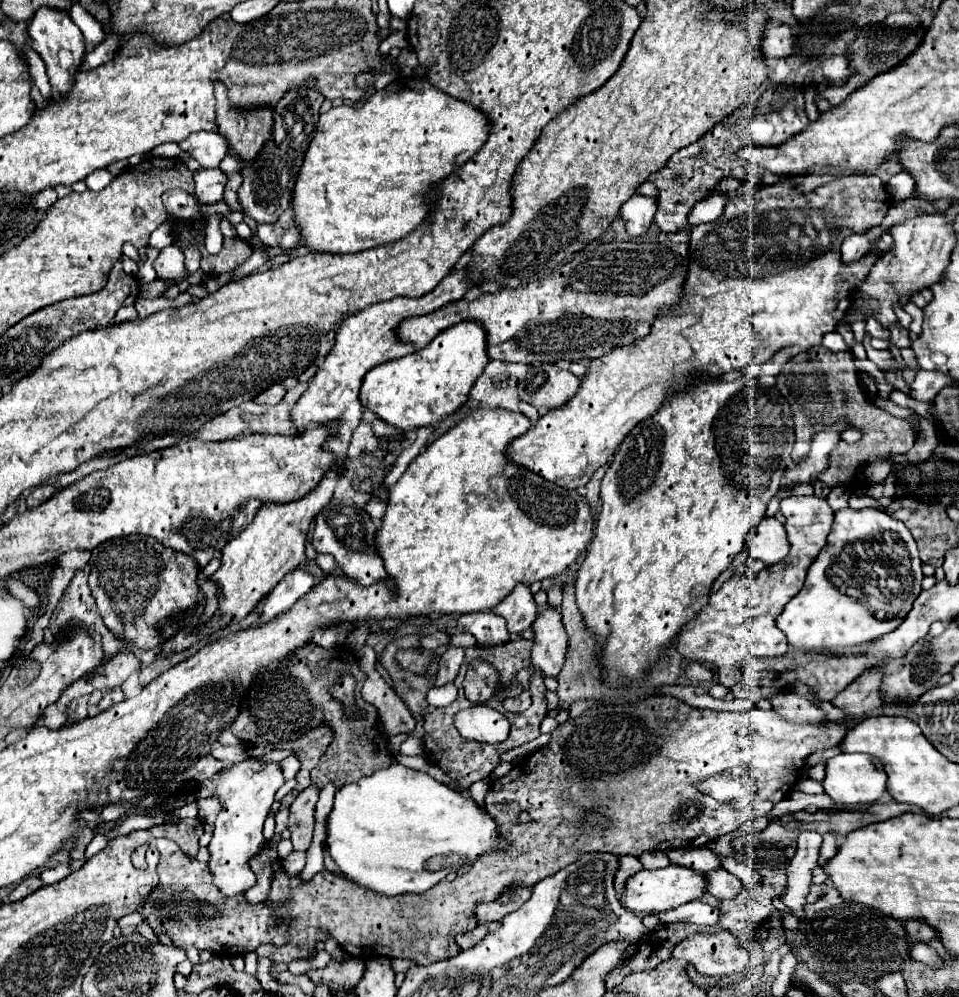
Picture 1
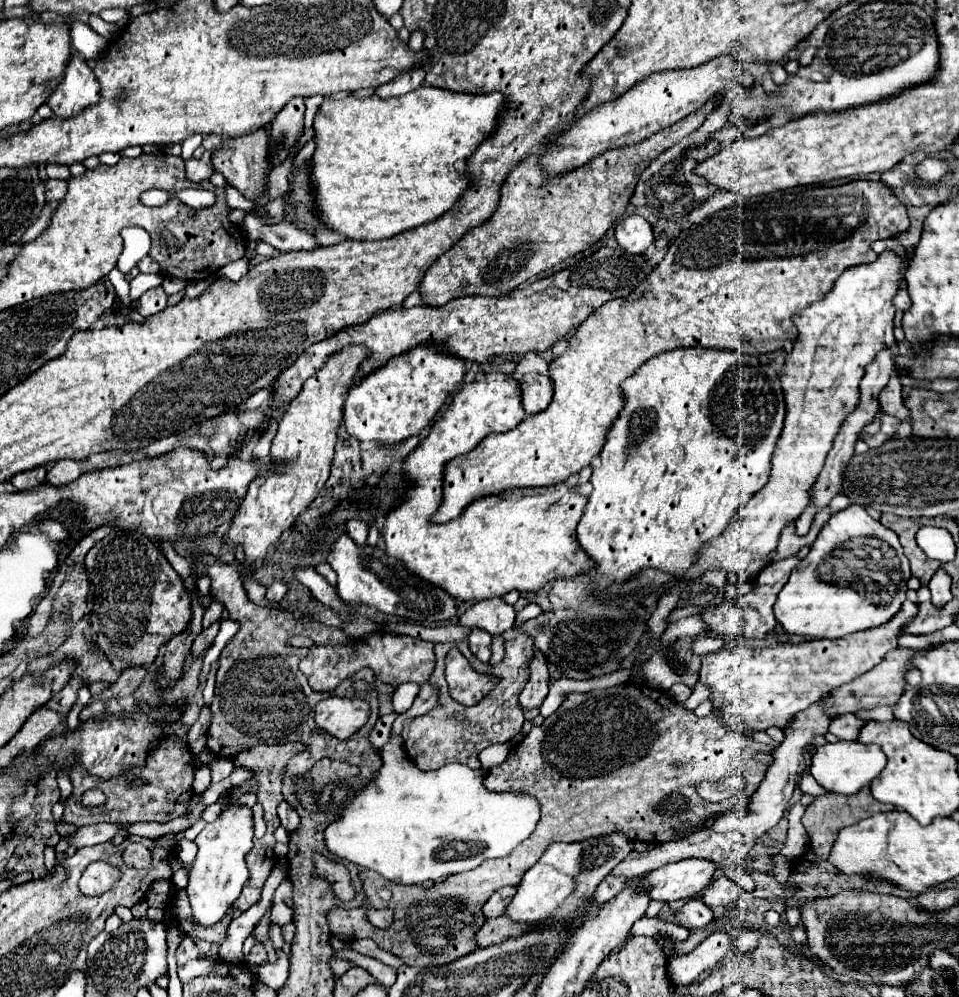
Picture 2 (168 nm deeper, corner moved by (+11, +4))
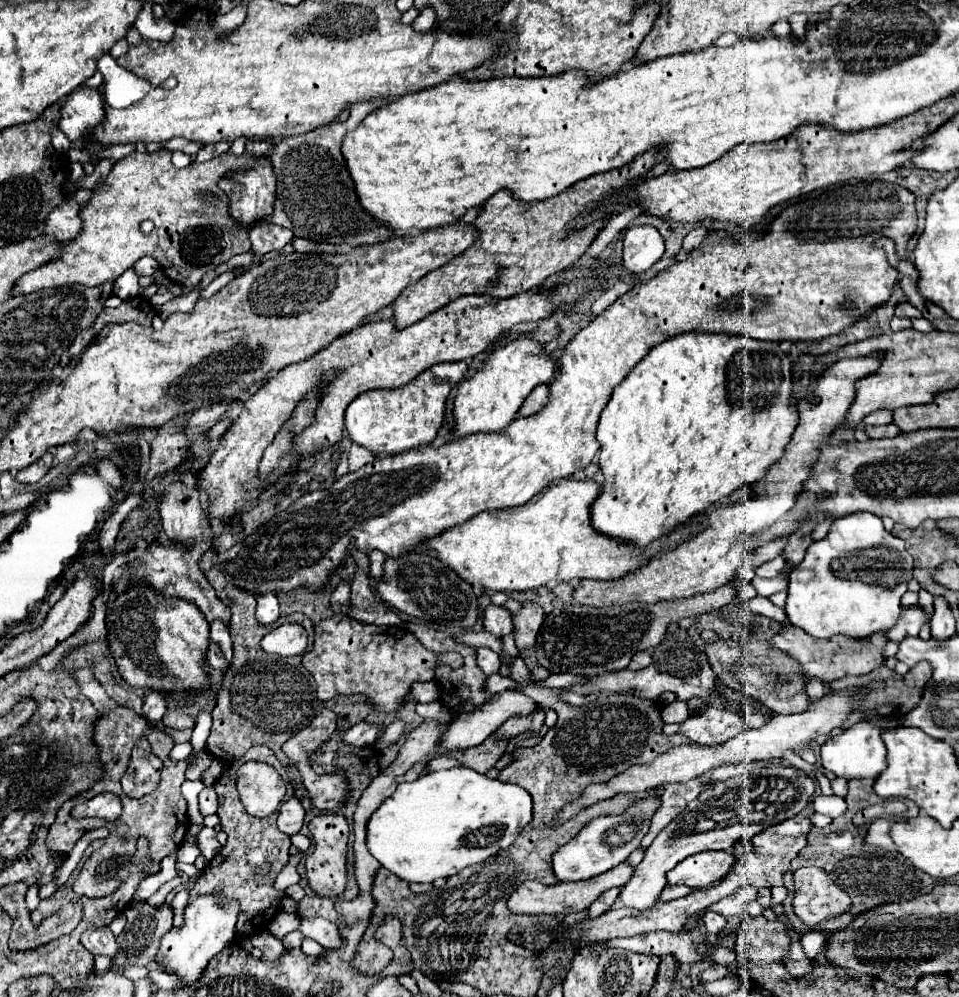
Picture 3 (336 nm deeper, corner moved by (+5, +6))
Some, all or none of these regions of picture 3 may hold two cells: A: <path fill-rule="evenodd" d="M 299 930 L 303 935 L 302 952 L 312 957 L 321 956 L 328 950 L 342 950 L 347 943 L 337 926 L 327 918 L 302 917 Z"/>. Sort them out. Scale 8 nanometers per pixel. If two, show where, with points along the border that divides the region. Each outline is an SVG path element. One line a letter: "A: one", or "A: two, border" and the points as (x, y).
A: two, border (303, 938), (310, 937), (329, 949)

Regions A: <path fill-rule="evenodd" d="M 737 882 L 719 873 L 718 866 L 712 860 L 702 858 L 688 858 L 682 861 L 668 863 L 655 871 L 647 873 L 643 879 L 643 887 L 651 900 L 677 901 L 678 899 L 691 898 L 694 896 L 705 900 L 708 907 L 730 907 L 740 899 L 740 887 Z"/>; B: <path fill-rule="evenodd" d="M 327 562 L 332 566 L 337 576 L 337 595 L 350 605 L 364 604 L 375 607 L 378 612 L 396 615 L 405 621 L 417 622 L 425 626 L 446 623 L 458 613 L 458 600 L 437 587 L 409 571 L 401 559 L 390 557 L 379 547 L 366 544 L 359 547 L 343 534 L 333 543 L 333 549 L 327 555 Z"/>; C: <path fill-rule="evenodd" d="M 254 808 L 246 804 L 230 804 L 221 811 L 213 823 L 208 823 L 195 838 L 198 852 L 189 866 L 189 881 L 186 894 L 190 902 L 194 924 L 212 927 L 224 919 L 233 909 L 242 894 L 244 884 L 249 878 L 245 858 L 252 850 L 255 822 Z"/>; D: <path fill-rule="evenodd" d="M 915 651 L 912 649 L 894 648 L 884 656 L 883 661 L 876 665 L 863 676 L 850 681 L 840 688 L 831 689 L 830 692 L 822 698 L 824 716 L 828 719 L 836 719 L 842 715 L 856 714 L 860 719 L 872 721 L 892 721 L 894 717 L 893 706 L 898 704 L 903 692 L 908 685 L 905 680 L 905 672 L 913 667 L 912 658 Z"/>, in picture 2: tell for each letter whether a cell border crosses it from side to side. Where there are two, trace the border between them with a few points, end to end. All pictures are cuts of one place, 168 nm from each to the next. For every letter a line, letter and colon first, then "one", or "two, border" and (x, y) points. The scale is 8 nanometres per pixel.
A: two, border (718, 872), (710, 884), (700, 896)
B: one
C: one
D: two, border (892, 706), (890, 704), (881, 704), (874, 709), (860, 710), (856, 714)

